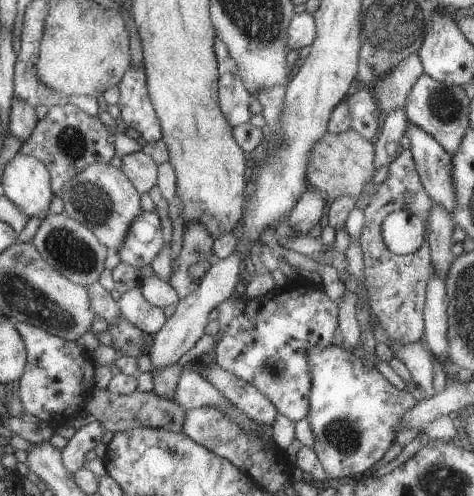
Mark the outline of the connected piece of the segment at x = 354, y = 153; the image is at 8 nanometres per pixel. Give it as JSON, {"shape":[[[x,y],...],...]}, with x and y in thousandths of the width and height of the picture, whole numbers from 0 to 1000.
{"shape":[[[747,260],[713,270],[690,262],[656,298],[646,337],[648,367],[662,385],[703,403],[726,393],[755,399],[770,371],[785,363],[793,347],[789,321],[791,290],[759,274]]]}

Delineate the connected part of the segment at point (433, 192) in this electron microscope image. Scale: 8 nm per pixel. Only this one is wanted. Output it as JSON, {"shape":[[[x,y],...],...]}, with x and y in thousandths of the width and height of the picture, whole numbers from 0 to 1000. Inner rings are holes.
{"shape":[[[861,250],[854,262],[867,286],[865,302],[890,375],[909,405],[949,431],[964,417],[964,387],[956,365],[956,319],[911,274],[878,250]]]}

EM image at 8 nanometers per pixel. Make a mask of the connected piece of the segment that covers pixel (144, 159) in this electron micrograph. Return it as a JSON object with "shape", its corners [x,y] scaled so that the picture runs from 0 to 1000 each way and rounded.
{"shape":[[[304,304],[274,308],[257,321],[257,347],[297,393],[331,371],[331,331]]]}

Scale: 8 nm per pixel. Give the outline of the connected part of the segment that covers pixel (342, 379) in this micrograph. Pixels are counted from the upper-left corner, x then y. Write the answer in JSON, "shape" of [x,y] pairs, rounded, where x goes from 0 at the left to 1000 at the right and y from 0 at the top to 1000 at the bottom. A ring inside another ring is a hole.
{"shape":[[[703,692],[654,696],[648,702],[648,720],[656,754],[656,792],[646,843],[665,879],[660,905],[700,968],[768,958],[808,933],[810,917],[835,891],[838,865],[850,837],[884,808],[886,794],[863,782],[840,786],[795,744],[774,740],[743,708]]]}

